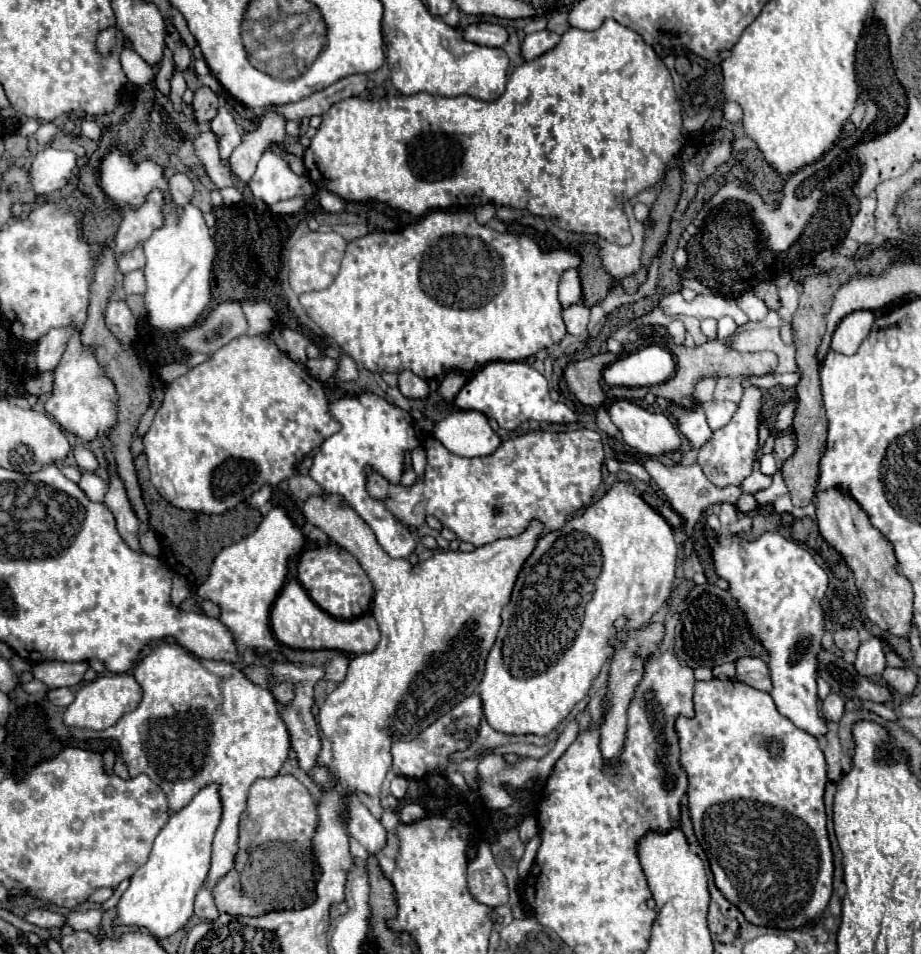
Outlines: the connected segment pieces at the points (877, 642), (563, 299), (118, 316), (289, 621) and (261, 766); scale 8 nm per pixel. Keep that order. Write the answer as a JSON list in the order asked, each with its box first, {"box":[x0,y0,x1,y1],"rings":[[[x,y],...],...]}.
[{"box":[852,637,886,677],"rings":[[[870,637],[868,641],[864,641],[858,647],[856,659],[854,659],[852,665],[864,677],[878,677],[878,675],[882,675],[882,671],[886,667],[886,659],[884,659],[884,651],[882,651],[882,639]]]},{"box":[558,269,582,309],"rings":[[[568,269],[562,275],[560,287],[558,287],[558,301],[566,309],[570,305],[576,305],[582,301],[582,287],[580,287],[580,275],[576,269]]]},{"box":[106,301,138,343],"rings":[[[110,301],[108,303],[106,325],[122,343],[132,343],[136,339],[138,319],[132,315],[130,307],[124,301]]]},{"box":[270,581,380,655],"rings":[[[288,581],[280,591],[270,615],[270,625],[274,637],[282,645],[292,649],[336,649],[342,653],[358,655],[358,653],[374,651],[380,637],[380,629],[370,613],[352,621],[334,619],[306,595],[306,591],[300,587],[298,581]]]},{"box":[71,643,290,887],"rings":[[[162,643],[154,647],[132,671],[134,679],[142,687],[142,701],[132,711],[126,713],[114,727],[106,731],[90,731],[73,728],[71,734],[78,740],[114,739],[120,745],[122,759],[128,767],[128,775],[148,775],[166,795],[168,813],[174,815],[178,809],[184,809],[198,789],[206,785],[220,785],[220,801],[222,801],[222,819],[212,843],[212,861],[208,871],[208,887],[214,887],[228,871],[234,869],[234,857],[238,853],[238,821],[242,811],[246,809],[246,797],[250,785],[260,777],[276,777],[290,751],[288,729],[278,715],[276,701],[270,691],[250,683],[238,667],[226,661],[214,659],[198,659],[180,645]]]}]

